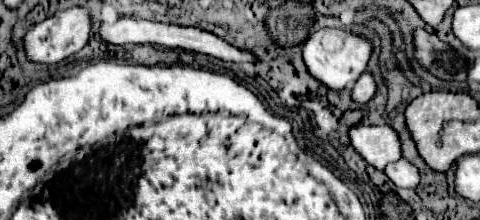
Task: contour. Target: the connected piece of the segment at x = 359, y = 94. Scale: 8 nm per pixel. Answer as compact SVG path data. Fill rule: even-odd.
M364 72L358 80L356 80L356 84L352 86L352 102L358 102L358 104L366 104L372 96L374 96L374 92L376 92L376 84L374 84L374 78L368 74L368 72Z

